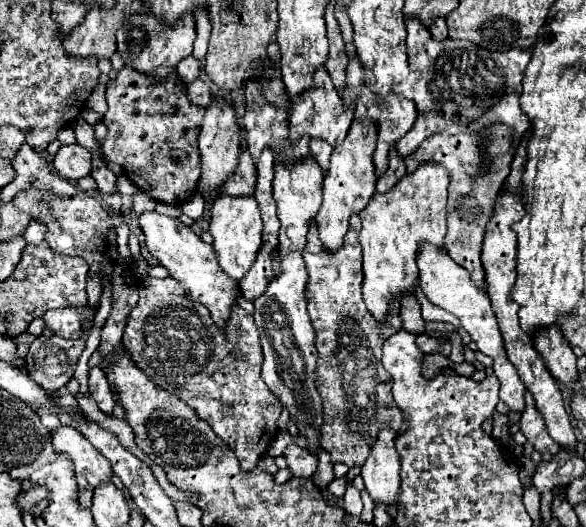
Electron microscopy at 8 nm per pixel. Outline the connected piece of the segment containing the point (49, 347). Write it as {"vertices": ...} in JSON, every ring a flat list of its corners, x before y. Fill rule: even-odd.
{"vertices":[[93,322,85,324,85,334,83,340,63,340,59,336,39,336,27,352,27,370,31,372,31,378,43,386,43,388,51,388,51,390,59,390,61,386,65,386,77,366,77,360,81,356,81,352,85,350,85,340,89,336,89,330,93,326]]}

